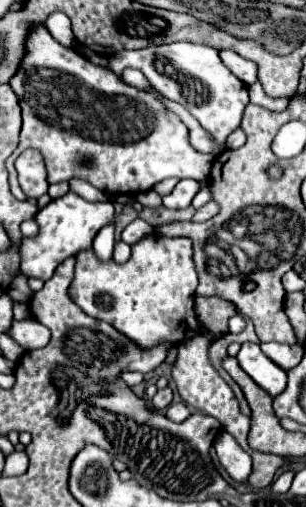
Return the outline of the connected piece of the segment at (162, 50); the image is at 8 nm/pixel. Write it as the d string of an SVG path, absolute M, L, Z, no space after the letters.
M193 43L151 45L141 51L115 53L109 63L117 75L125 67L139 69L161 95L181 103L217 145L225 145L227 137L239 127L243 109L249 103L247 85L237 81L237 77L229 73L225 65L221 65L219 51L207 45Z

